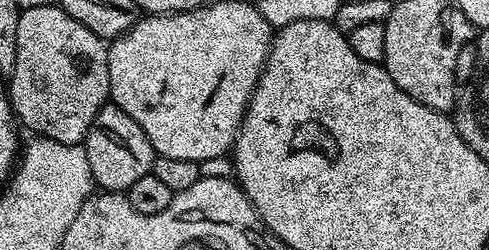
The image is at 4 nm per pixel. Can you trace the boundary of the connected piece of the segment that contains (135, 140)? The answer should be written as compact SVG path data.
M107 105L96 113L96 121L88 129L84 140L88 153L88 165L92 169L95 184L106 193L125 193L140 177L151 174L154 170L156 152L148 141L144 129L124 113L124 109Z

